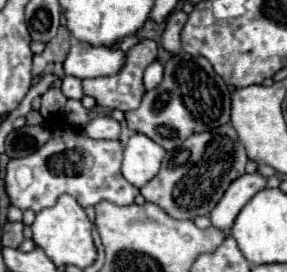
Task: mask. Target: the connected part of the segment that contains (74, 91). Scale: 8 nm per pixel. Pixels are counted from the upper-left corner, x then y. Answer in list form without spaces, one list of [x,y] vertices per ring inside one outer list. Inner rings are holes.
[[[65,76],[63,82],[61,82],[61,92],[63,92],[67,98],[77,98],[77,100],[81,100],[81,98],[83,98],[81,80],[75,78],[75,76]]]

